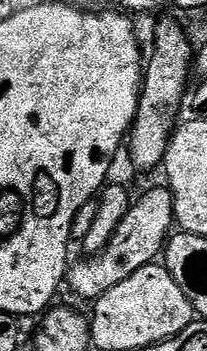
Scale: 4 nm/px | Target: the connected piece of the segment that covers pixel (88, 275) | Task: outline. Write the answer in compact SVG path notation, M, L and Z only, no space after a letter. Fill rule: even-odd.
M161 185L149 191L141 200L134 202L123 217L121 224L108 246L90 263L74 262L67 272L67 287L81 299L95 301L103 293L115 289L119 281L127 281L131 273L139 273L147 264L154 262L164 252L165 244L175 227L173 213L173 192L168 186Z

